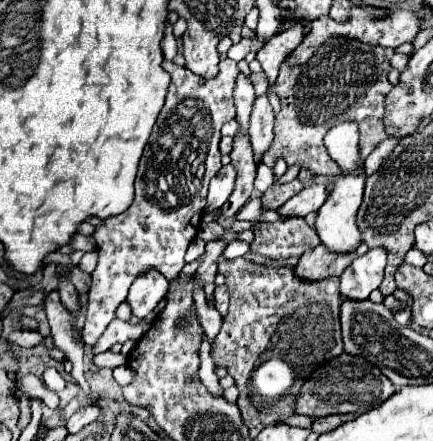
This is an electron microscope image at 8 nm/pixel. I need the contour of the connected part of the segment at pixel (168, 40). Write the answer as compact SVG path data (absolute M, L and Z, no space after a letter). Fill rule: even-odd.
M167 22L167 32L163 38L163 52L165 52L165 60L173 60L179 52L178 42L171 34L171 24Z

